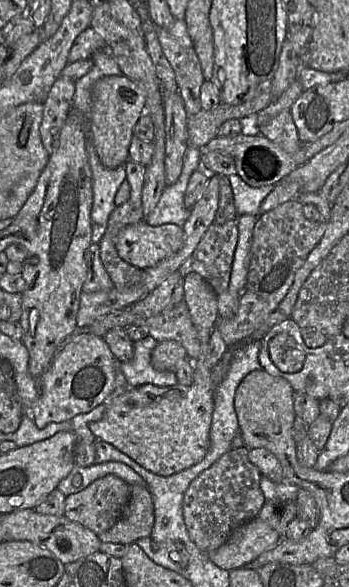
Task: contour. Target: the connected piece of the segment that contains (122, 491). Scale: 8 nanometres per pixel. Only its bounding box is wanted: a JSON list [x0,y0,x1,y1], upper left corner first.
[64,475,130,534]

